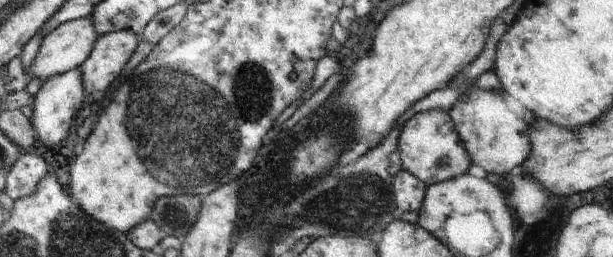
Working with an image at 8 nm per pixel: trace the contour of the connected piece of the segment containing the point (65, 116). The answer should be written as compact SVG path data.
M80 68L50 77L41 85L40 91L34 96L32 117L30 123L37 139L40 139L49 149L58 149L68 137L70 123L82 110L84 103L84 88L80 77Z

